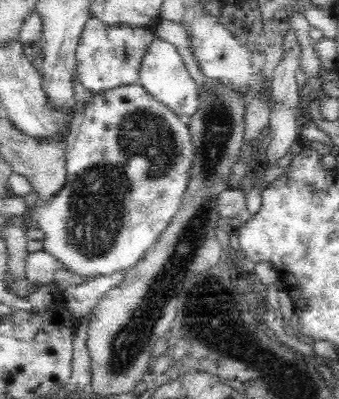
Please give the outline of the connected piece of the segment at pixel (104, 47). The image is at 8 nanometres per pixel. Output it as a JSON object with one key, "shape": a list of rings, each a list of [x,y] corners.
{"shape":[[[89,16],[75,50],[75,80],[93,94],[125,84],[135,84],[139,78],[141,58],[154,38],[155,32],[151,27],[133,28],[129,24],[111,27]]]}

